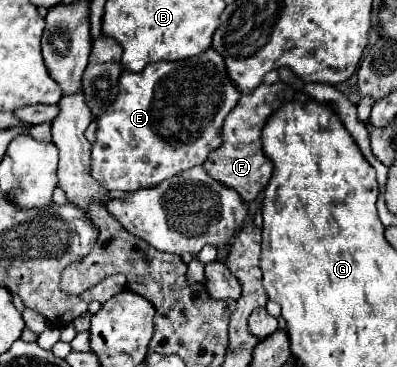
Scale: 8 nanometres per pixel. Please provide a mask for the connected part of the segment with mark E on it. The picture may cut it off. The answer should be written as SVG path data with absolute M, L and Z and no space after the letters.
M207 49L199 57L175 63L147 65L147 69L139 73L121 73L119 95L97 121L97 135L91 149L91 175L97 181L103 181L107 189L137 191L155 187L175 173L201 165L209 151L219 147L219 129L227 113L237 105L239 97L241 91L229 79L225 61L215 49Z

